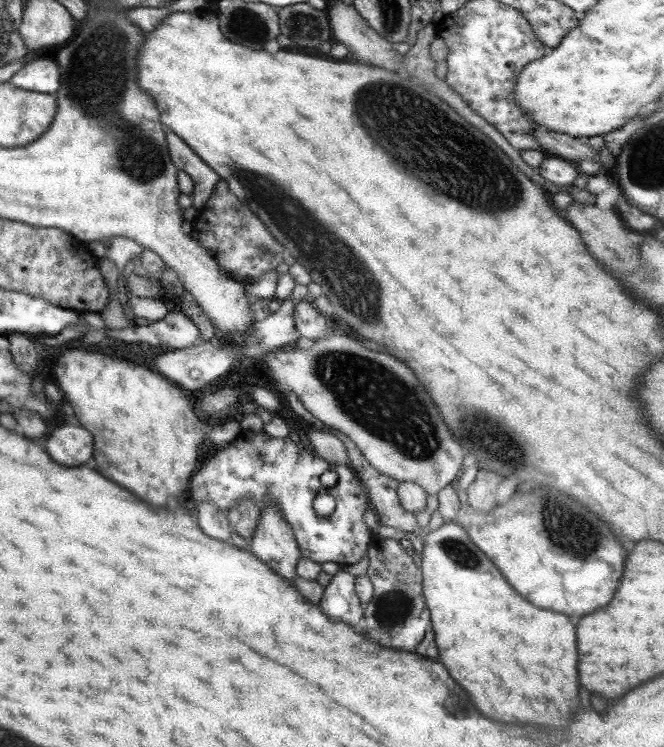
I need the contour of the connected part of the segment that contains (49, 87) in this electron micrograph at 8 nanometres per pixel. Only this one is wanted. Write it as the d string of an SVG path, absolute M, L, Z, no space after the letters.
M36 57L14 73L10 84L30 92L56 95L60 88L60 68L53 58Z

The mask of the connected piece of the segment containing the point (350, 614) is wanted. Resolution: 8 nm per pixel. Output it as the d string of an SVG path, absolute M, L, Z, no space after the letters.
M346 570L336 572L324 588L319 604L326 616L350 626L356 626L364 614L364 605L355 591L355 580L356 577Z

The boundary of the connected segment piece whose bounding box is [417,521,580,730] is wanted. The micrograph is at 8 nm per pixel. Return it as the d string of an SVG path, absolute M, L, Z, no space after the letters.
M445 522L422 540L423 550L417 561L422 571L422 590L430 609L435 643L440 650L440 662L470 694L478 712L508 724L536 724L558 730L568 726L578 708L580 686L576 628L572 620L564 614L540 610L518 596L504 580L500 569L468 538L460 523Z

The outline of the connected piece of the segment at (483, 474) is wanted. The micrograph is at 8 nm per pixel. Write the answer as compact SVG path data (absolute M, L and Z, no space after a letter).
M479 471L475 477L467 488L469 504L476 512L490 512L497 504L497 488L503 477L488 471Z

